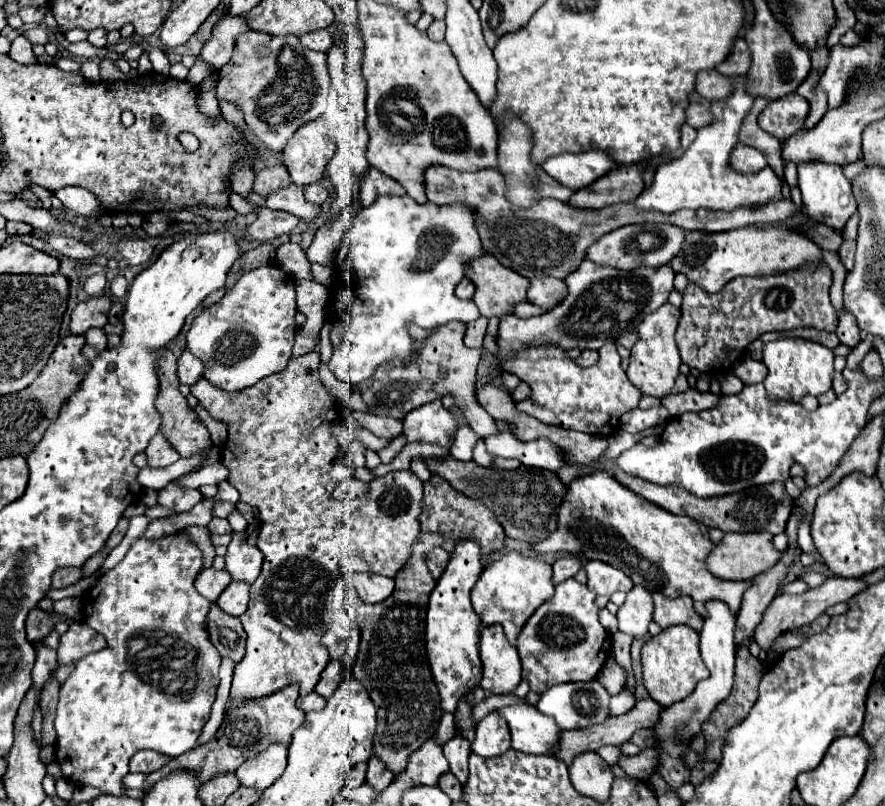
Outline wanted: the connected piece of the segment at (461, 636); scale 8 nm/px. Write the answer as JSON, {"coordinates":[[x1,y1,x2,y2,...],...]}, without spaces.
{"coordinates":[[463,539,455,545,449,565,431,593,429,611,427,611,427,627,425,627,427,659,431,665,435,683,439,687,441,707,445,711,455,711,463,695,479,687,481,661,479,661,477,645,479,645,483,623,471,605,471,589,477,583,481,573,483,573,481,545,477,543,477,539]]}

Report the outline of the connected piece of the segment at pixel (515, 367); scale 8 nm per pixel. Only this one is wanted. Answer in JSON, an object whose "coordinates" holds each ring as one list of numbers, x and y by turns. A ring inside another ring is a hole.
{"coordinates":[[613,343,601,347,599,361,589,369,577,367,559,347,523,351,511,363,503,363,503,367,525,381,533,391,529,399,516,403,517,409,547,425,563,429,609,437,619,429,619,417,635,409,643,397,643,393,627,379,625,371,621,371,621,357]]}

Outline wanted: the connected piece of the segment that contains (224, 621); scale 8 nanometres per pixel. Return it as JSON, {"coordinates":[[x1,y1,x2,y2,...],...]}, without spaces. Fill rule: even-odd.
{"coordinates":[[215,603,207,615,209,639,221,653,221,657,229,657,239,663,245,655,245,631,241,627,239,617,223,613]]}

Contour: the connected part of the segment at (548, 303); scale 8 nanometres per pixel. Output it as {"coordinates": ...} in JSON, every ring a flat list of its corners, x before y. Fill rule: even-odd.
{"coordinates":[[553,277,531,279,531,285,527,289,527,301,543,309,551,309,555,307,555,303,563,299,563,293,567,293,567,287,561,279,553,279]]}

